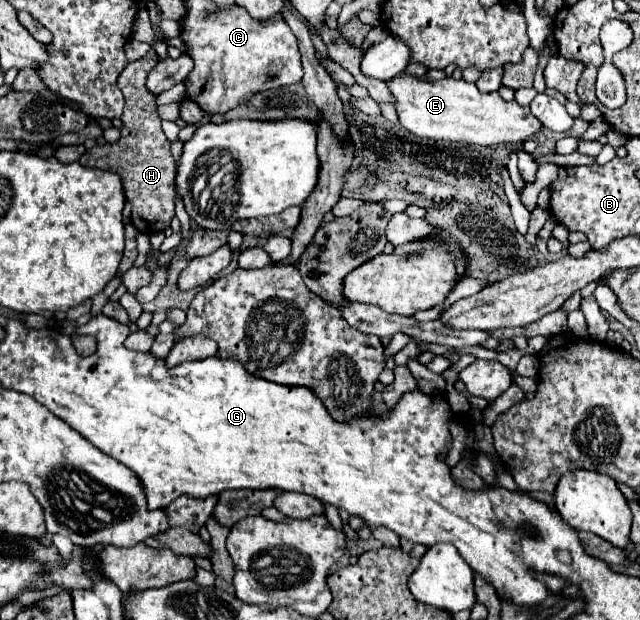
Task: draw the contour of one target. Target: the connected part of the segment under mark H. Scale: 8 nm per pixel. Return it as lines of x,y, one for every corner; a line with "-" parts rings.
147,52
143,58
129,62
119,74
119,88
125,96
125,112
121,116
121,138
115,144
97,146
81,156
81,164
89,168
101,168
117,172
125,186
125,196
131,202
131,222
143,234
155,234
169,228
175,216
175,160
171,156
171,142
161,130
161,118
157,114
157,96
147,88
147,76
157,66
159,56

